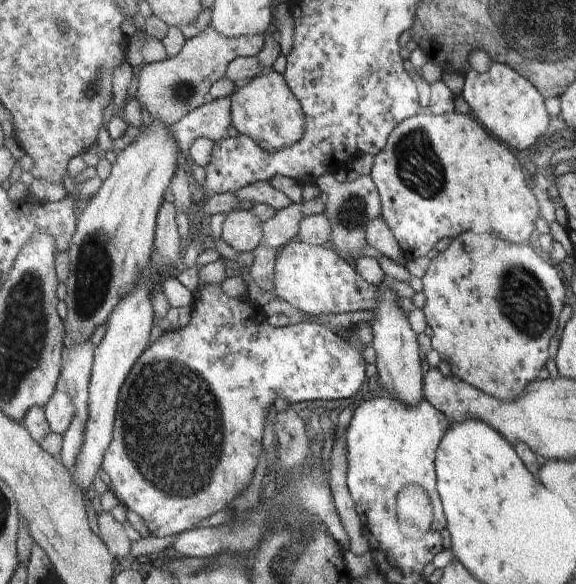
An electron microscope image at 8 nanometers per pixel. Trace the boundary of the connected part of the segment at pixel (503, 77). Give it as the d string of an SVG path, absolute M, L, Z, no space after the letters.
M490 63L486 73L476 73L468 68L463 75L460 97L466 101L479 124L498 141L504 141L514 149L532 149L538 137L546 134L548 113L540 93L507 65Z

